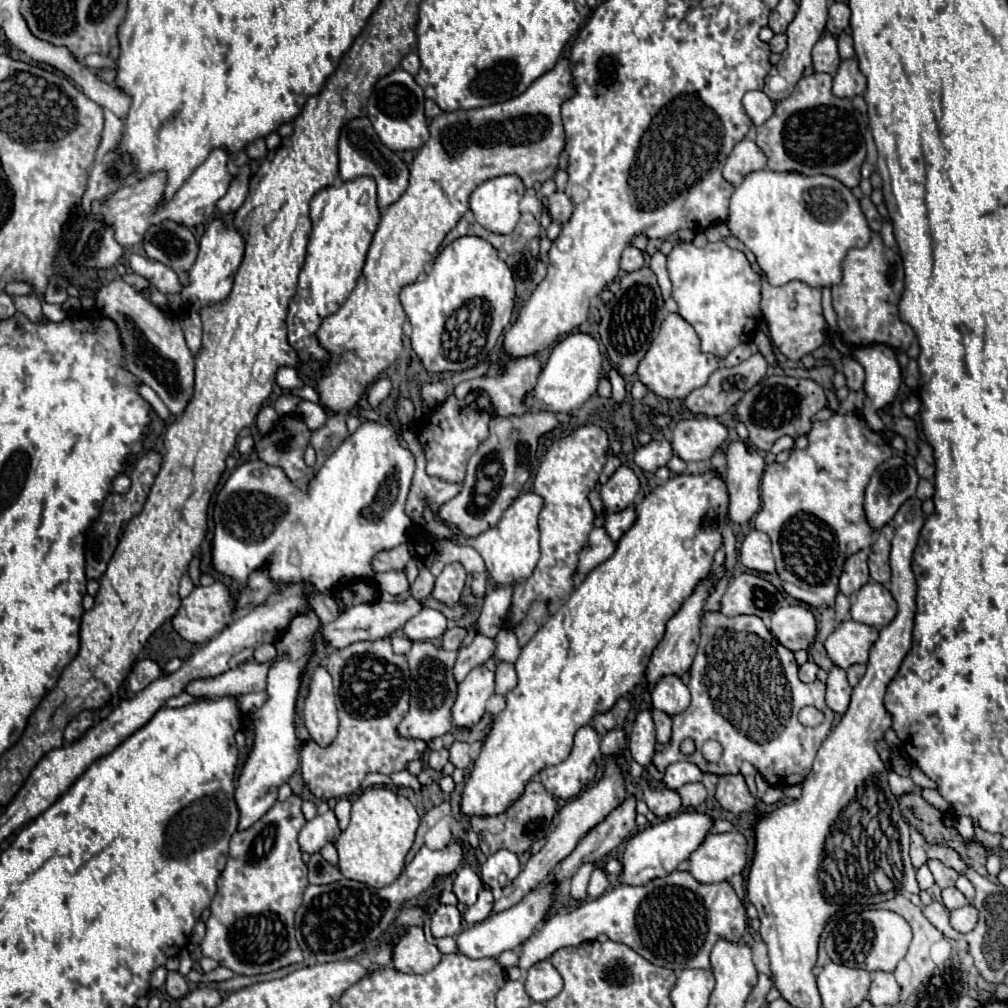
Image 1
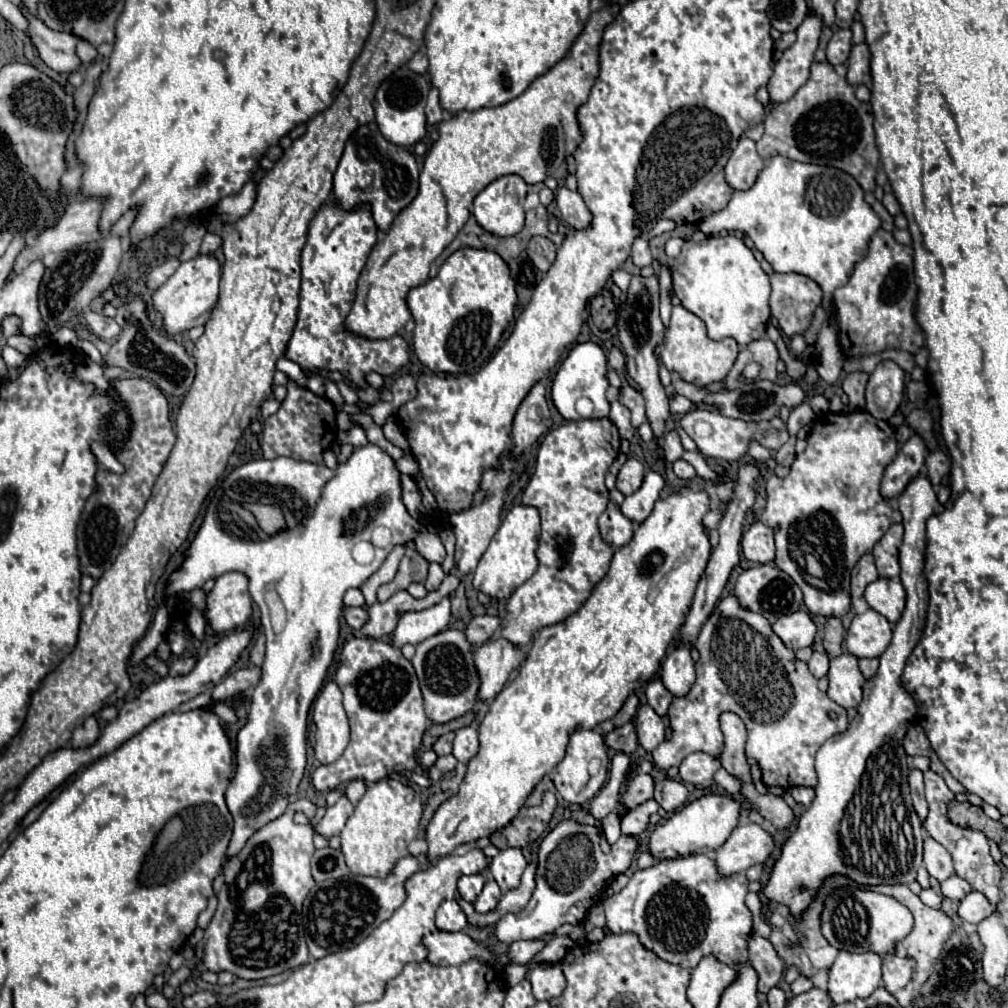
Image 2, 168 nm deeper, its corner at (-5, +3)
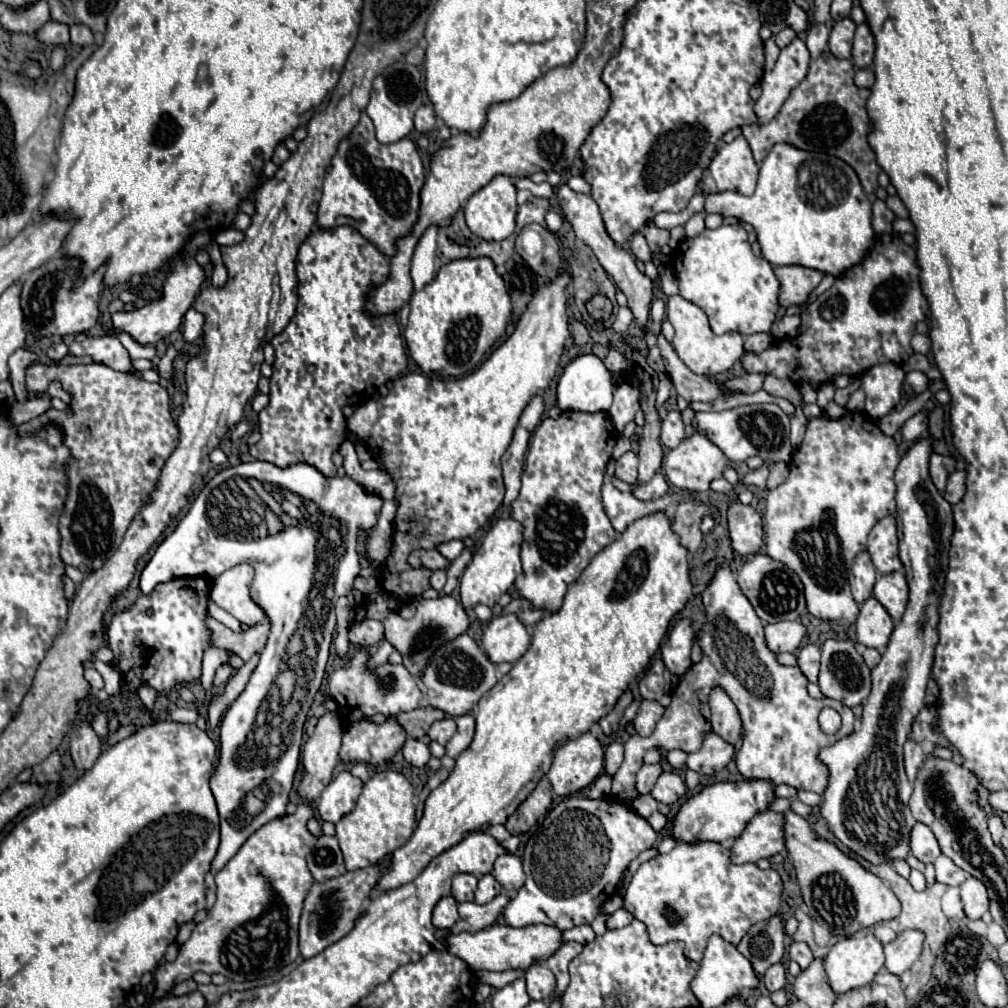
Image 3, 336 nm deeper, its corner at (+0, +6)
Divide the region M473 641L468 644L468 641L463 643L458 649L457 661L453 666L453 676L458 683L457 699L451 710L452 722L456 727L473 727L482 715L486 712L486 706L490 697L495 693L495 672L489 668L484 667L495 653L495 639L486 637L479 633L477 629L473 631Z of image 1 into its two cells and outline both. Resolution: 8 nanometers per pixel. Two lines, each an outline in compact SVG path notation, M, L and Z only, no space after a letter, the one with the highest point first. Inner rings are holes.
M477 629L473 631L473 641L468 644L468 641L463 643L458 649L457 661L453 666L453 676L457 683L461 683L465 676L470 673L471 669L484 665L495 653L495 639L486 637L479 633Z
M484 665L471 669L458 683L457 699L451 710L456 727L473 727L486 712L490 697L495 693L495 672Z

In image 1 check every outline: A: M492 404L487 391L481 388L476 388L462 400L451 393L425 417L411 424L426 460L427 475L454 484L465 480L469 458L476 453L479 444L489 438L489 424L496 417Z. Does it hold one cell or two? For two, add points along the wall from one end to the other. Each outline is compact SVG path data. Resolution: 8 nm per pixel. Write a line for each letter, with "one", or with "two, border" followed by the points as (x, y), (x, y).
A: one

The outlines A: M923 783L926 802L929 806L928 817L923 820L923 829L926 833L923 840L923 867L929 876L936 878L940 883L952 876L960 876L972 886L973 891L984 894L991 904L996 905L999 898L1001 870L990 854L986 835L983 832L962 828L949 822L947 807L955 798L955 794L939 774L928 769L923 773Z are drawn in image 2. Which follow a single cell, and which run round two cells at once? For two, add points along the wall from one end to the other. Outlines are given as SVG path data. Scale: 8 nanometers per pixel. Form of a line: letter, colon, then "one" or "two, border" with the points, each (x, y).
A: two, border (926, 834), (933, 837), (949, 853), (957, 875)

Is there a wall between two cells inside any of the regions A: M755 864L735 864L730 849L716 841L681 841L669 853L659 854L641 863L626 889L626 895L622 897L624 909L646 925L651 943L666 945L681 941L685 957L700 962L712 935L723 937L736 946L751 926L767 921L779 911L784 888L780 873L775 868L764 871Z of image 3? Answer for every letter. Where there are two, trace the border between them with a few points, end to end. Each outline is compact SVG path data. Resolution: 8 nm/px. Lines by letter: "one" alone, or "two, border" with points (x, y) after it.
A: one

